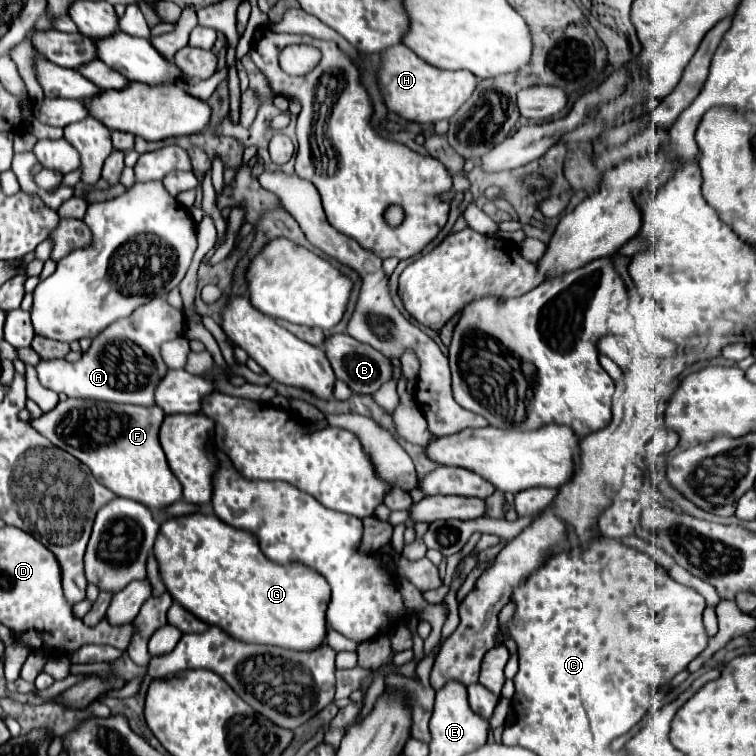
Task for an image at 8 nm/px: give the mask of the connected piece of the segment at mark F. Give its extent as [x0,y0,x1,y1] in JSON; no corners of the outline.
[30,398,182,512]

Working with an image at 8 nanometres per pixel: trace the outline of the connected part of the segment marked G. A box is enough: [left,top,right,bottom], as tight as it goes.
[154,512,330,650]

